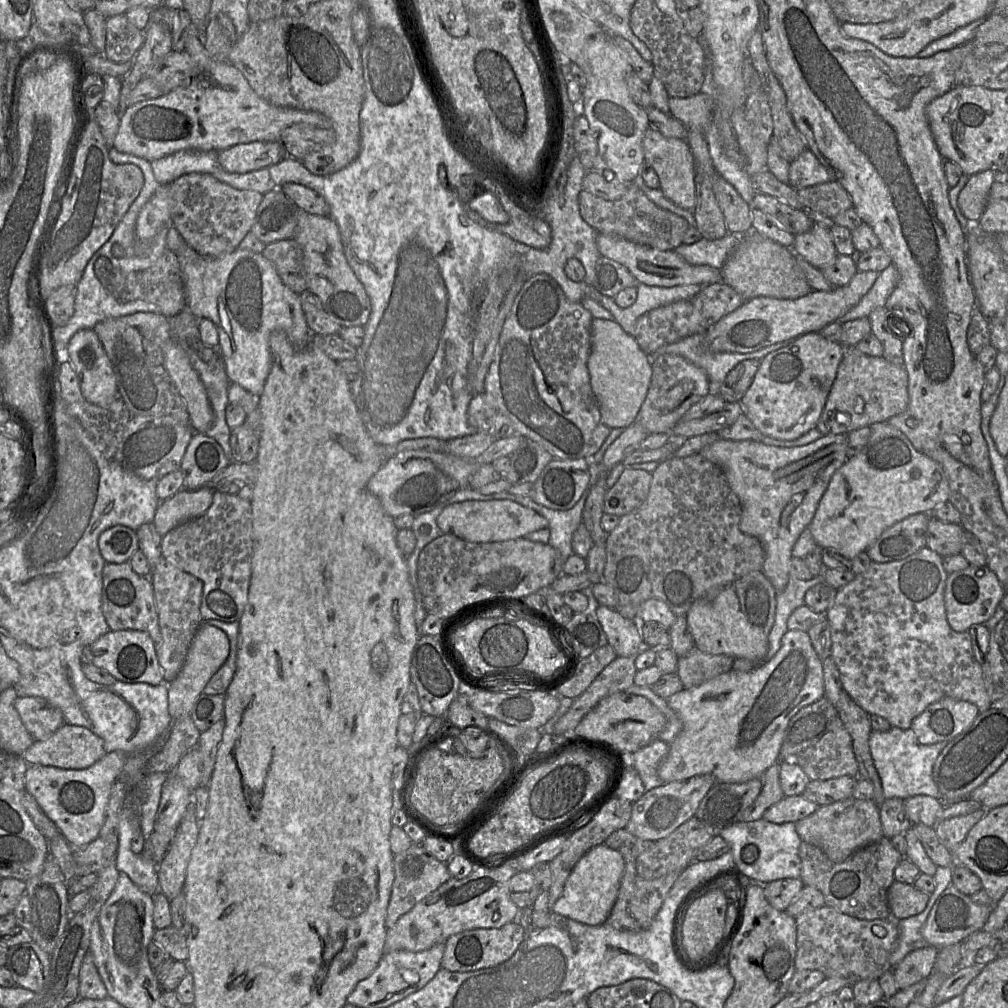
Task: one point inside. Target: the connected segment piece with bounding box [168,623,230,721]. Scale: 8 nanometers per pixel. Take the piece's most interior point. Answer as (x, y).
(210, 647)

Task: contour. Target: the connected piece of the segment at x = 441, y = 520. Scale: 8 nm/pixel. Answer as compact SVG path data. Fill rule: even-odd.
M467 500L445 507L436 519L444 534L453 534L473 543L489 543L523 538L527 533L547 528L548 521L532 509L511 500Z

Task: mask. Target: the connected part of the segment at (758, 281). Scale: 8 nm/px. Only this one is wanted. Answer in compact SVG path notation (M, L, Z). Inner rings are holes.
M752 230L741 235L739 243L720 270L720 273L722 282L731 287L745 301L756 297L794 300L812 291L802 270L797 264L797 256L792 249L762 237Z

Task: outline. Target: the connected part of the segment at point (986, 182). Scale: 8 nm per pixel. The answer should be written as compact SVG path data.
M987 169L969 176L967 183L959 193L958 207L971 224L977 223L982 216L993 182L993 172Z

